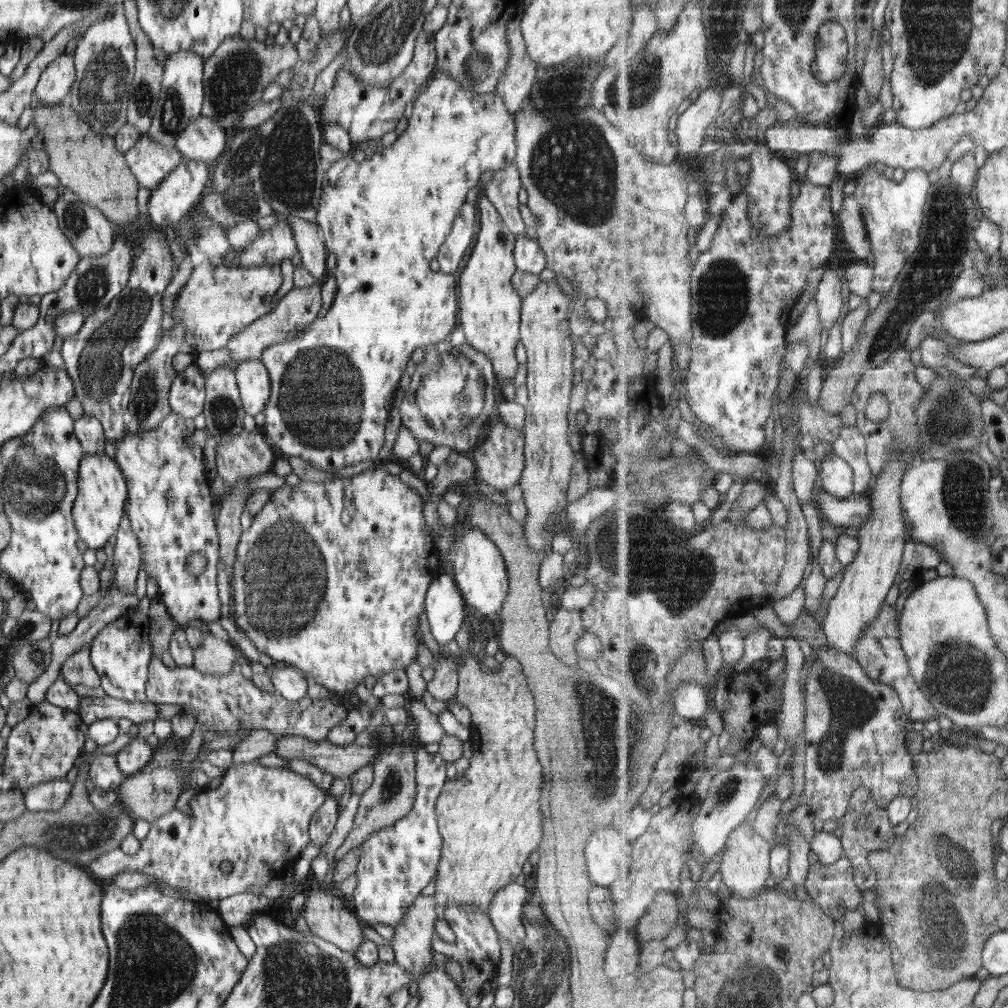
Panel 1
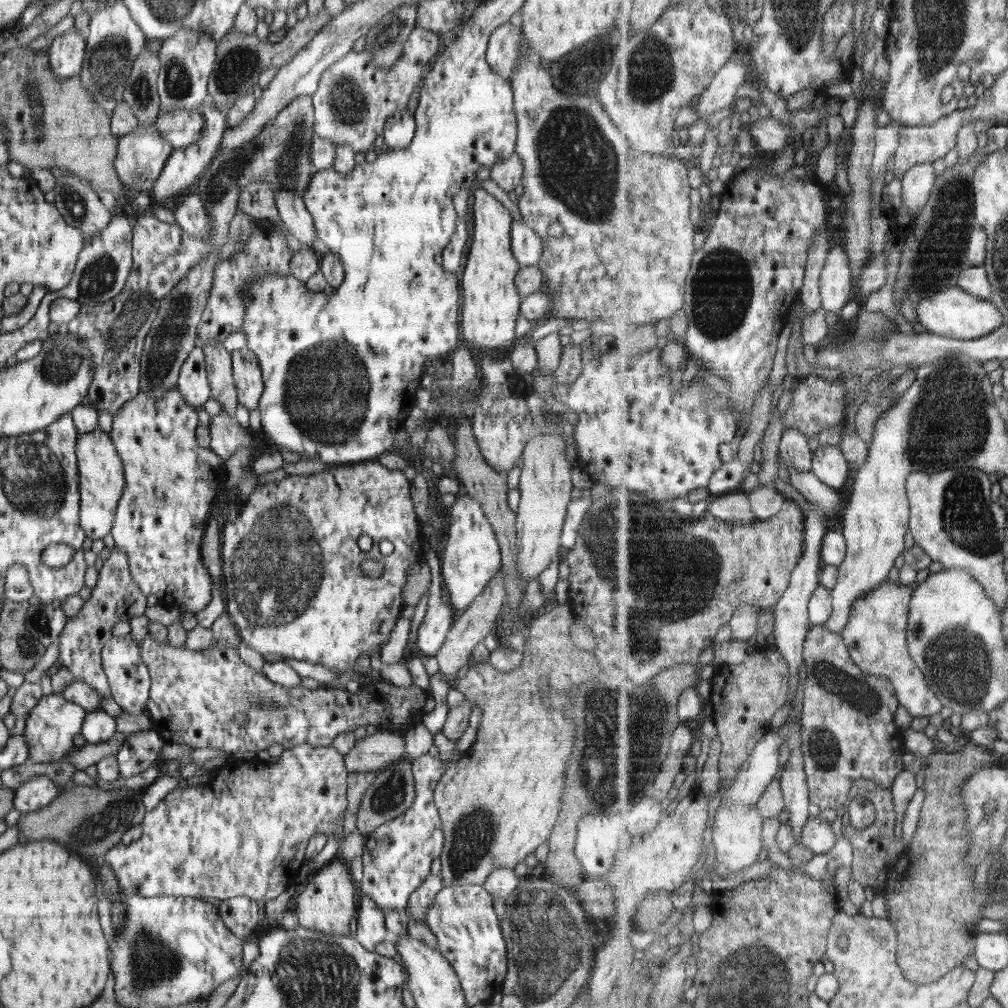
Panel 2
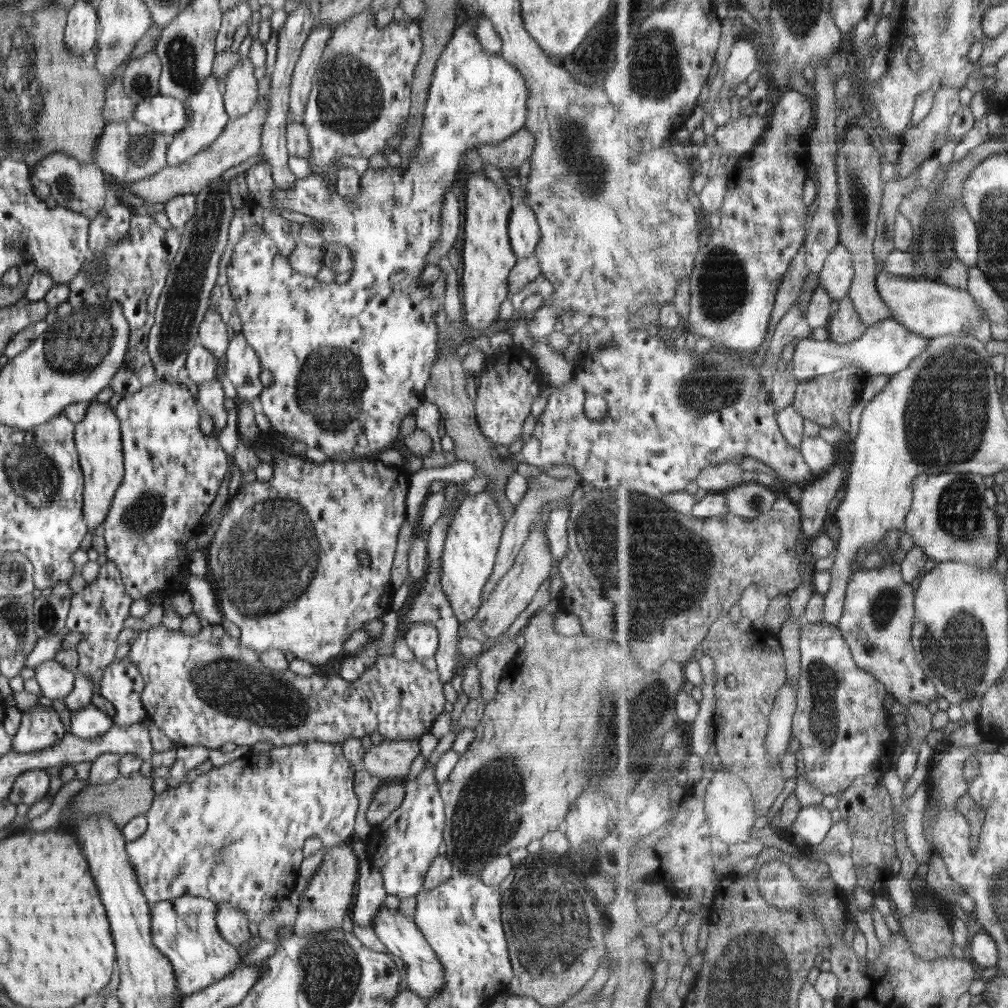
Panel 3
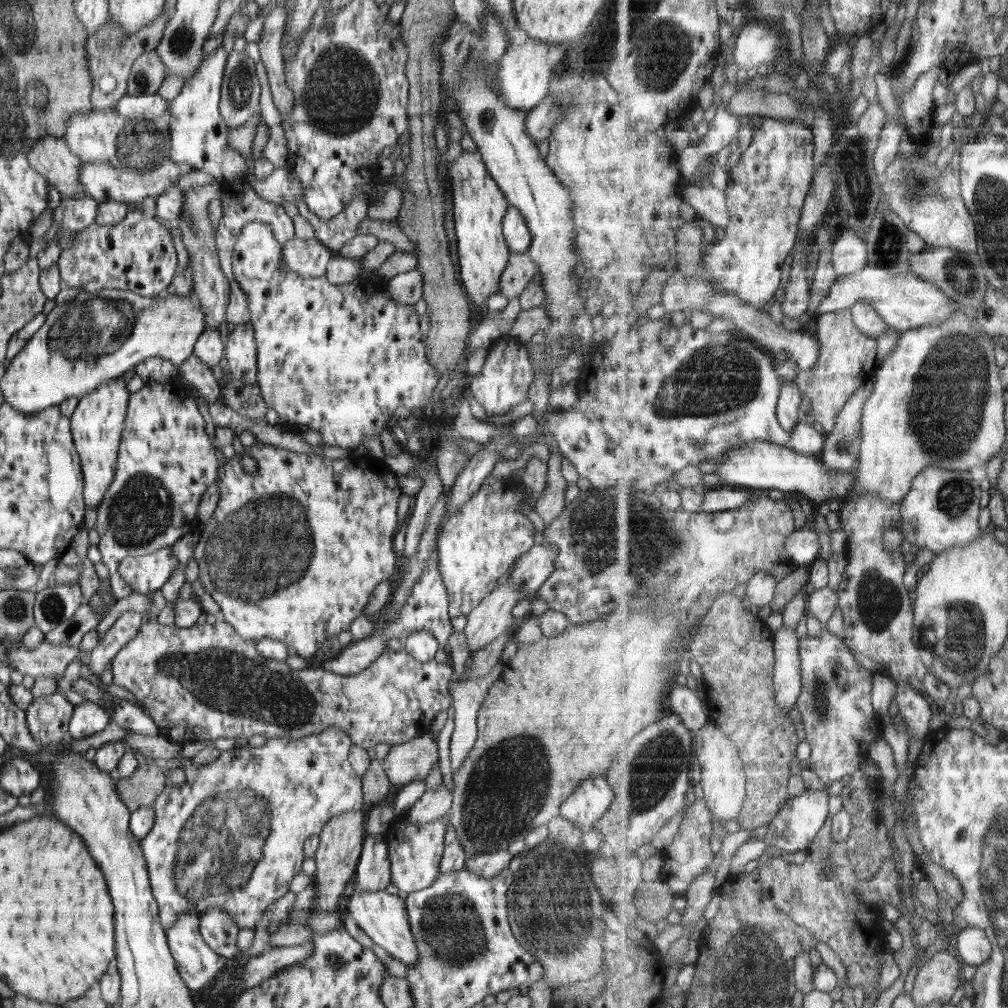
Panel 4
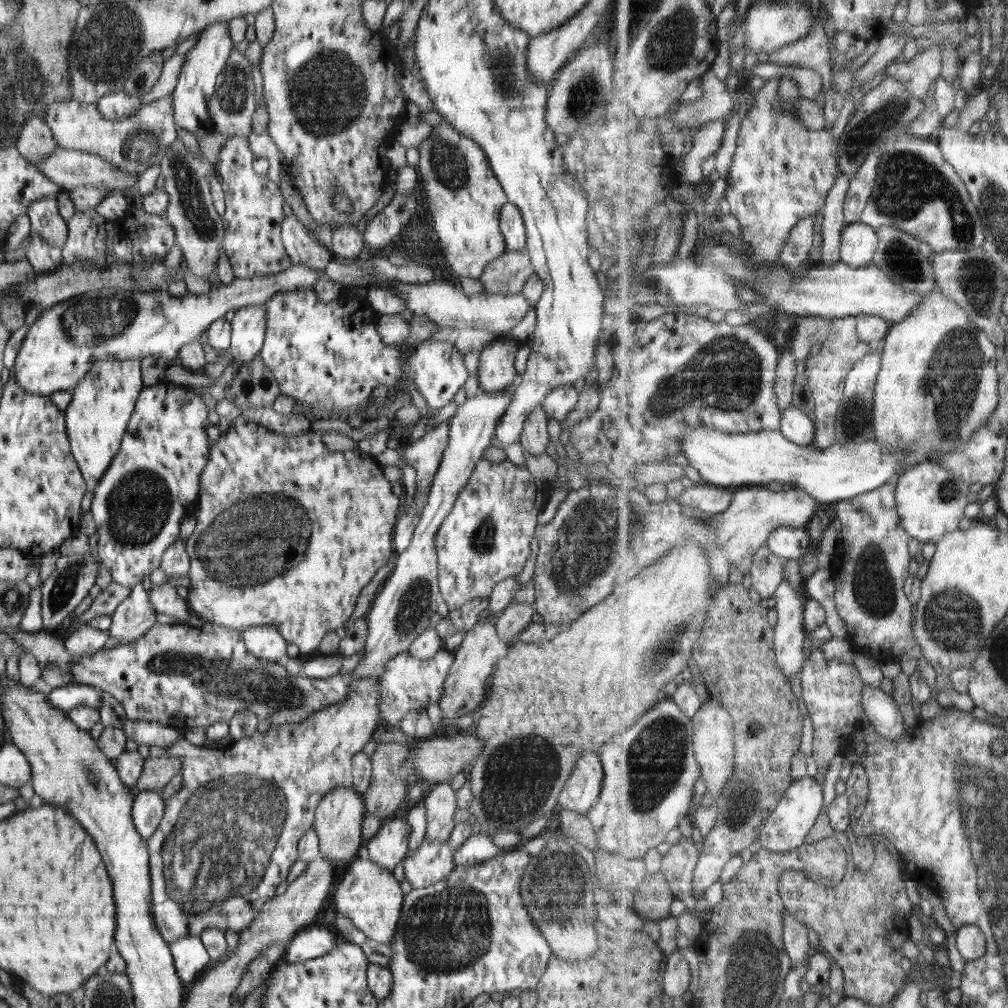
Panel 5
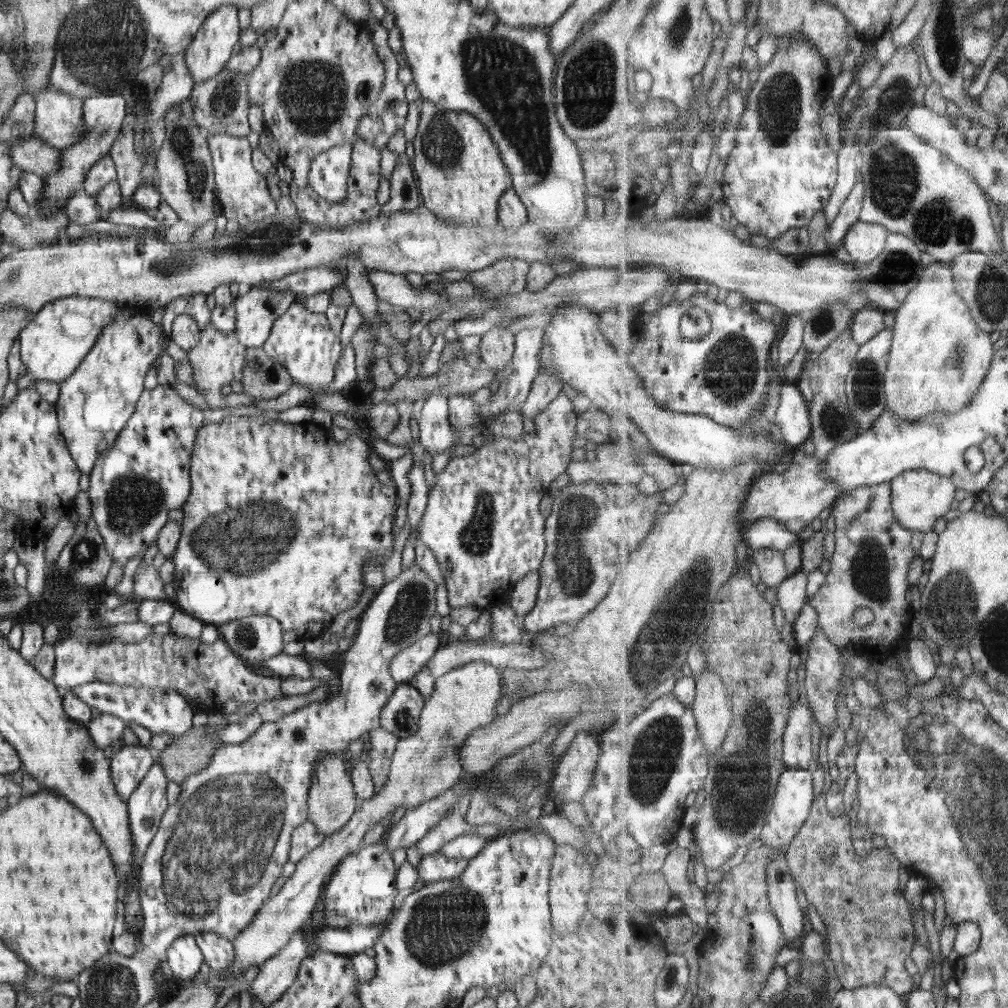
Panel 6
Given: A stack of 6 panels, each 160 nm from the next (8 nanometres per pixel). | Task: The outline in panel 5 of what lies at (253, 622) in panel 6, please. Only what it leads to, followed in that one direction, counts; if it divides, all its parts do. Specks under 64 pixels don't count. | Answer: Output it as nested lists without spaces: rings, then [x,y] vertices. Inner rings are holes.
[[[254,626],[242,632],[246,650],[270,662],[284,662],[287,659],[287,643],[274,627]]]

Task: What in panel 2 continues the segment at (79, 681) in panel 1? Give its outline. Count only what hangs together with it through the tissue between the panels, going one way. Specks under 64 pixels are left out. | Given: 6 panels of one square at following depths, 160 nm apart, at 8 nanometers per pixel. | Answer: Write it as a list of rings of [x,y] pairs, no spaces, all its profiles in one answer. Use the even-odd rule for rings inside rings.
[[[113,549],[110,557],[103,562],[99,570],[96,586],[92,588],[91,597],[83,604],[76,617],[68,618],[64,631],[60,634],[60,662],[72,673],[75,681],[88,684],[102,696],[101,710],[110,716],[124,713],[112,699],[110,686],[102,663],[102,648],[113,638],[112,629],[118,622],[130,624],[134,616],[144,615],[147,607],[147,597],[142,594],[140,587],[134,582],[127,554],[120,549]]]

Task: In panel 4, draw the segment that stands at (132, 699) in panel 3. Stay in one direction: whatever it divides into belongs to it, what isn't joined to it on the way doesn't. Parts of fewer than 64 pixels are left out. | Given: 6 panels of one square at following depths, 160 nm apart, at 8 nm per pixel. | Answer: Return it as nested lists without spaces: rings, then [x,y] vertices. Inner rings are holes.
[[[114,697],[114,713],[110,721],[118,726],[123,726],[132,733],[156,736],[160,734],[159,727],[142,709],[126,700]]]

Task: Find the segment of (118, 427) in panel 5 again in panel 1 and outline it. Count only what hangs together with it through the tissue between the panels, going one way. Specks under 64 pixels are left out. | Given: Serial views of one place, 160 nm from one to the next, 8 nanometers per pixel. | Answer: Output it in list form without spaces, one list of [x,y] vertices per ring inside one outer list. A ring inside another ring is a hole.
[[[105,451],[85,454],[80,461],[77,482],[77,495],[73,504],[72,514],[78,538],[86,542],[92,550],[102,549],[114,539],[120,521],[126,514],[128,504],[128,487],[119,465],[112,461]]]

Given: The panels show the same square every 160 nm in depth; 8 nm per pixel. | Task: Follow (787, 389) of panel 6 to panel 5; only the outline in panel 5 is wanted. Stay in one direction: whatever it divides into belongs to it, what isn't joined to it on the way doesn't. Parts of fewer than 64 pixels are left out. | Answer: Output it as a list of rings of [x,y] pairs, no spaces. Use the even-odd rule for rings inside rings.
[[[800,407],[784,409],[783,433],[793,442],[810,447],[816,444],[818,426],[812,414],[804,412]]]

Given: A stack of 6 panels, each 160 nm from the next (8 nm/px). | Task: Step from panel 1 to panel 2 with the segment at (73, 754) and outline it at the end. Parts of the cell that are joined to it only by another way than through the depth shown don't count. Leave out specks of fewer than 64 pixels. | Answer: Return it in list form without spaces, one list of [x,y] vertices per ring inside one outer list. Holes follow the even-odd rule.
[[[43,696],[28,718],[23,735],[29,744],[29,761],[32,763],[52,763],[61,761],[73,749],[74,737],[81,734],[86,710],[75,703],[56,697]]]

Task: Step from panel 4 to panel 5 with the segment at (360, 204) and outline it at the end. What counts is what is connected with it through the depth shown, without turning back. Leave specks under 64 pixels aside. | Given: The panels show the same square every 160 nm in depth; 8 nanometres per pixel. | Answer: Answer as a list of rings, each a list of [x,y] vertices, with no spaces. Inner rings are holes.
[[[356,225],[333,227],[330,251],[336,259],[345,262],[358,262],[362,256],[366,255],[366,244],[356,227]]]

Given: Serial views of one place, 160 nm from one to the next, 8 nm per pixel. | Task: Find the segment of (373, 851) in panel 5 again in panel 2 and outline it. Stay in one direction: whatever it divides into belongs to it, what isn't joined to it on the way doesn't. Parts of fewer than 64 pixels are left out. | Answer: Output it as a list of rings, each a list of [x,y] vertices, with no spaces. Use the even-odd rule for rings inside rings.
[[[363,896],[357,907],[357,930],[355,939],[368,951],[375,948],[385,939],[389,939],[385,928],[385,915],[376,907],[376,903],[369,897]]]

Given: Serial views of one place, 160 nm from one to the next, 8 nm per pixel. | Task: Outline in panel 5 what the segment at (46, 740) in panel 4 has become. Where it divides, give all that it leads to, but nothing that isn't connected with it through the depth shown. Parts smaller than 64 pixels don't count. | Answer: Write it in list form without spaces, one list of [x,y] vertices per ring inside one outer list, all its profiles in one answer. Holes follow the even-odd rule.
[[[72,682],[70,685],[53,689],[48,694],[48,703],[66,715],[75,707],[86,706],[100,710],[102,693],[98,688]]]

